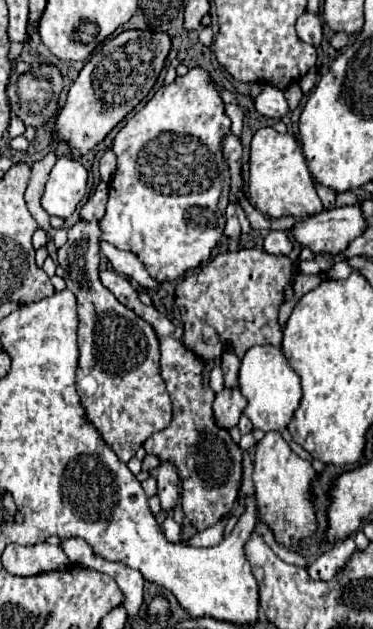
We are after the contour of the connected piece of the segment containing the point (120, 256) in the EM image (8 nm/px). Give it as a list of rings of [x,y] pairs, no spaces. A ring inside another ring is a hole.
[[[101,242],[101,254],[107,256],[107,260],[111,262],[111,266],[113,266],[115,272],[129,276],[131,280],[135,280],[137,284],[141,284],[145,288],[157,288],[159,286],[159,282],[153,280],[147,274],[145,266],[139,262],[139,258],[133,252],[125,252],[125,250],[115,248],[109,242]]]

